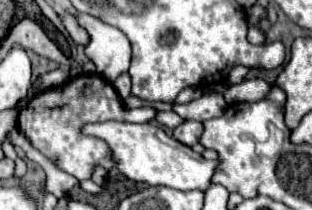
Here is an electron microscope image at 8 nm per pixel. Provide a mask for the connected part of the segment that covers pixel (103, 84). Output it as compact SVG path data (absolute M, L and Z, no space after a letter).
M79 74L69 78L63 86L47 88L39 92L21 112L19 112L19 130L29 138L29 142L45 154L59 170L75 176L79 182L91 178L97 166L113 170L115 162L107 142L97 140L95 136L85 136L81 128L89 122L121 120L133 122L133 110L127 110L117 90L109 80L99 74Z

